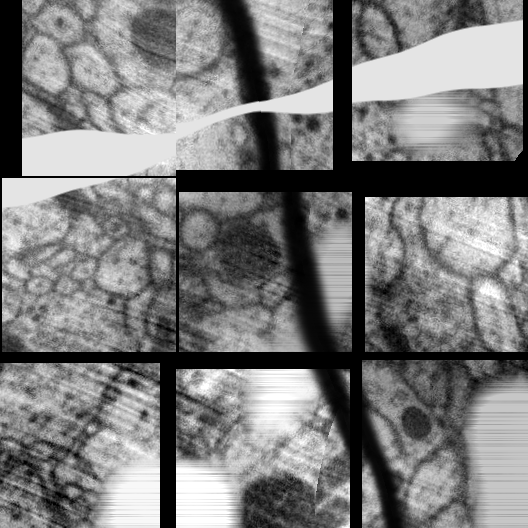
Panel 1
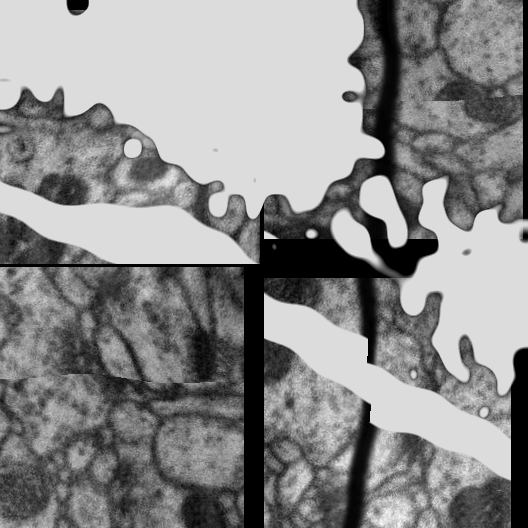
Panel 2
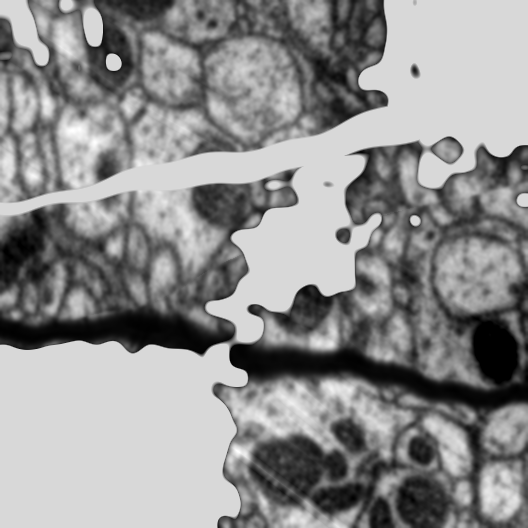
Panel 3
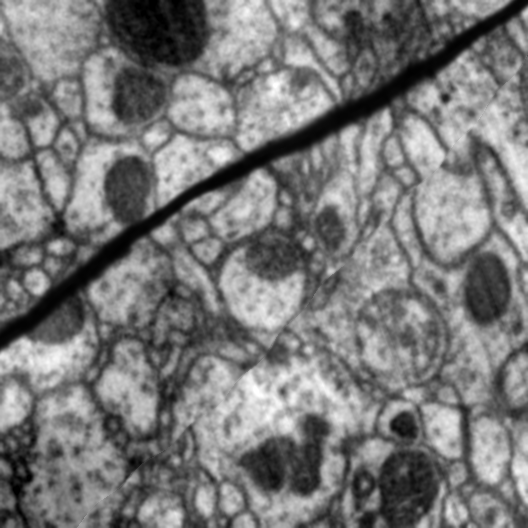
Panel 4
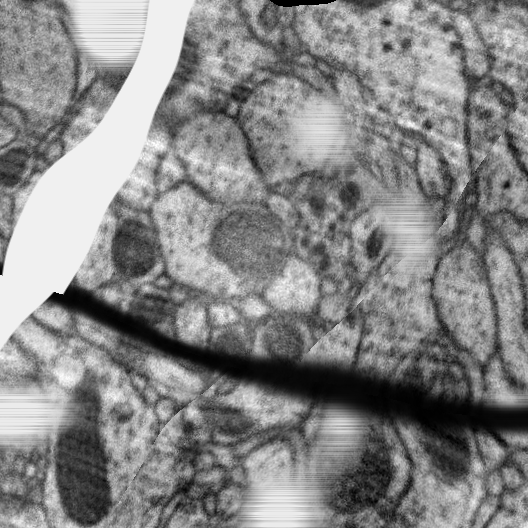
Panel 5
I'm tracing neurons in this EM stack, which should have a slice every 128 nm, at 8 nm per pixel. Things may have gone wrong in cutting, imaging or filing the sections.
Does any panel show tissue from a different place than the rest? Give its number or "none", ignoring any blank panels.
none

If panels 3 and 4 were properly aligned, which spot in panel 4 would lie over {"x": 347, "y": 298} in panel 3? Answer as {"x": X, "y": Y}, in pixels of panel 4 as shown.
{"x": 312, "y": 256}

